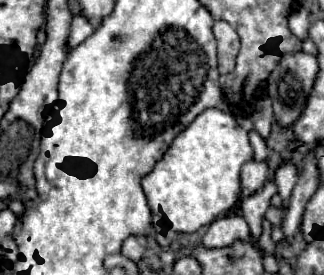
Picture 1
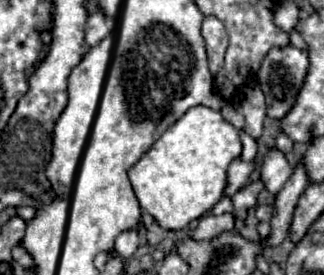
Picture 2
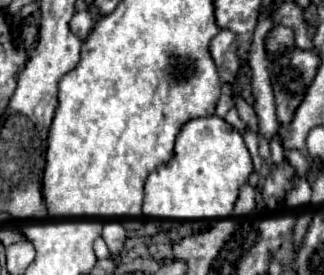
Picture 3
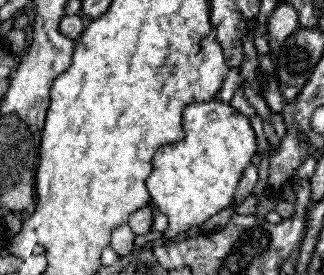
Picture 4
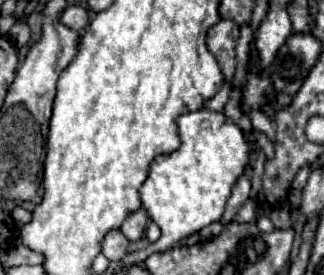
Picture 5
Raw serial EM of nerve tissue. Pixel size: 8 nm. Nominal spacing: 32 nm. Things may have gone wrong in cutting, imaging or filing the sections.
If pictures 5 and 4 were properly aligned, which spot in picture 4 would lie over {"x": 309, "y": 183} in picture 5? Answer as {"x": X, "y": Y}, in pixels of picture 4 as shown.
{"x": 316, "y": 174}

